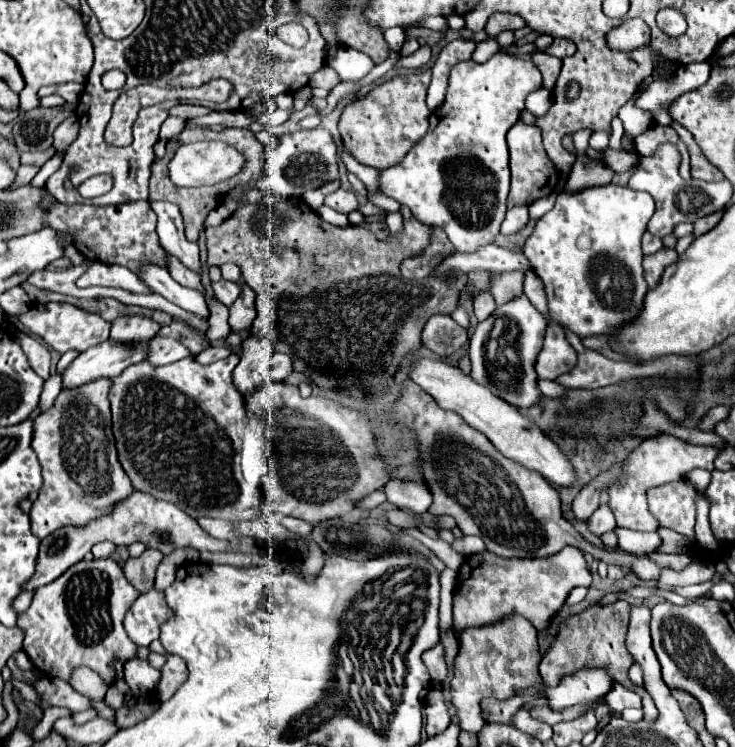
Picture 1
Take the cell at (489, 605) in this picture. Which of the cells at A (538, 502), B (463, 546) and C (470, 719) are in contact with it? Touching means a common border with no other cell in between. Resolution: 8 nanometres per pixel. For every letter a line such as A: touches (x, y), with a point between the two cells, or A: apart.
A: touches (535, 557)
B: touches (475, 552)
C: touches (502, 617)

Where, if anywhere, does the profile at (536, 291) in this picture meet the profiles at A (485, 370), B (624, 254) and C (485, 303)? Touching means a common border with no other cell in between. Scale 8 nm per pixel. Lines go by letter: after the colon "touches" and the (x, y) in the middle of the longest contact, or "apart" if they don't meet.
A: touches (535, 305)
B: touches (544, 289)
C: apart

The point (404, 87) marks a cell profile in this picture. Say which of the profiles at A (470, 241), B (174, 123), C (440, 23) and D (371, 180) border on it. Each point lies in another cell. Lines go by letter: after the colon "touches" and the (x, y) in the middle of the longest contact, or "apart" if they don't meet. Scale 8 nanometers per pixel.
A: touches (413, 146)
B: apart
C: apart
D: touches (359, 161)

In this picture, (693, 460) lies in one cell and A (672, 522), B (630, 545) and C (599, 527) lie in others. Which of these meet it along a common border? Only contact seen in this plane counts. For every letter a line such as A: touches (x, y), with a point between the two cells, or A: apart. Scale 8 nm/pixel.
A: touches (647, 500)
B: touches (634, 530)
C: touches (612, 512)

